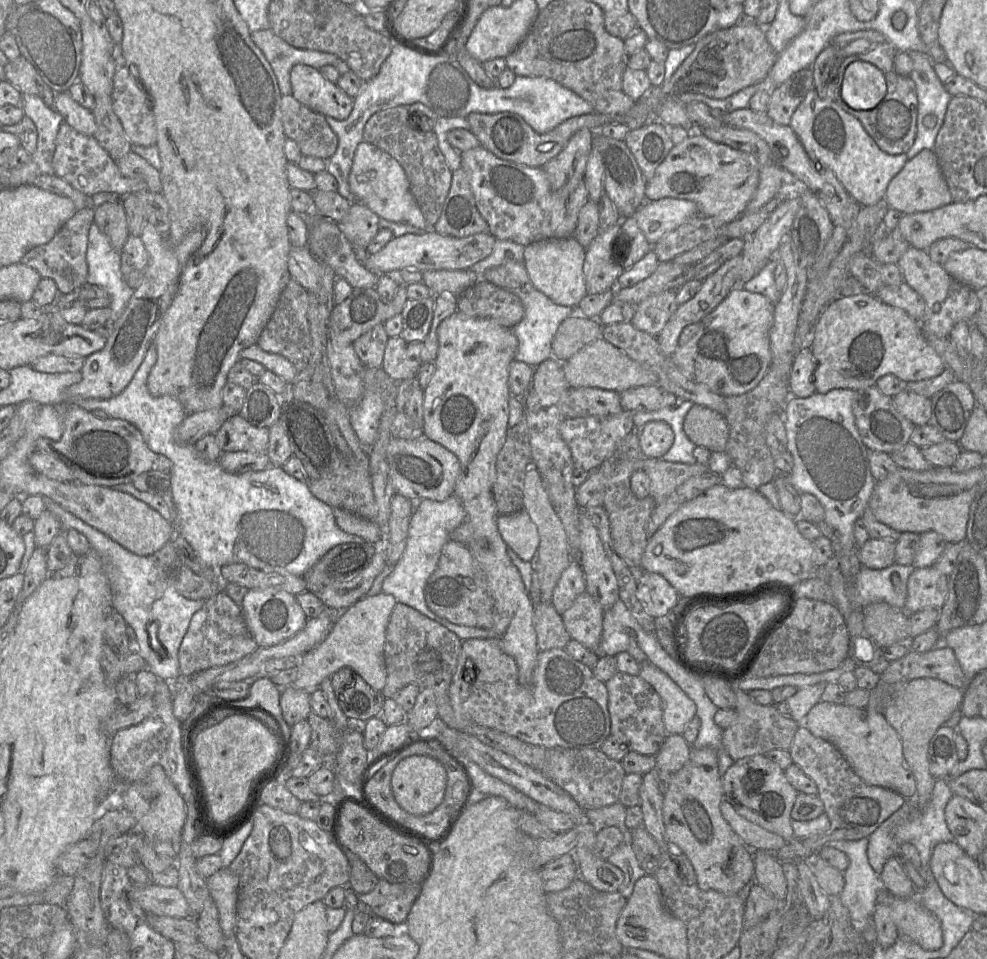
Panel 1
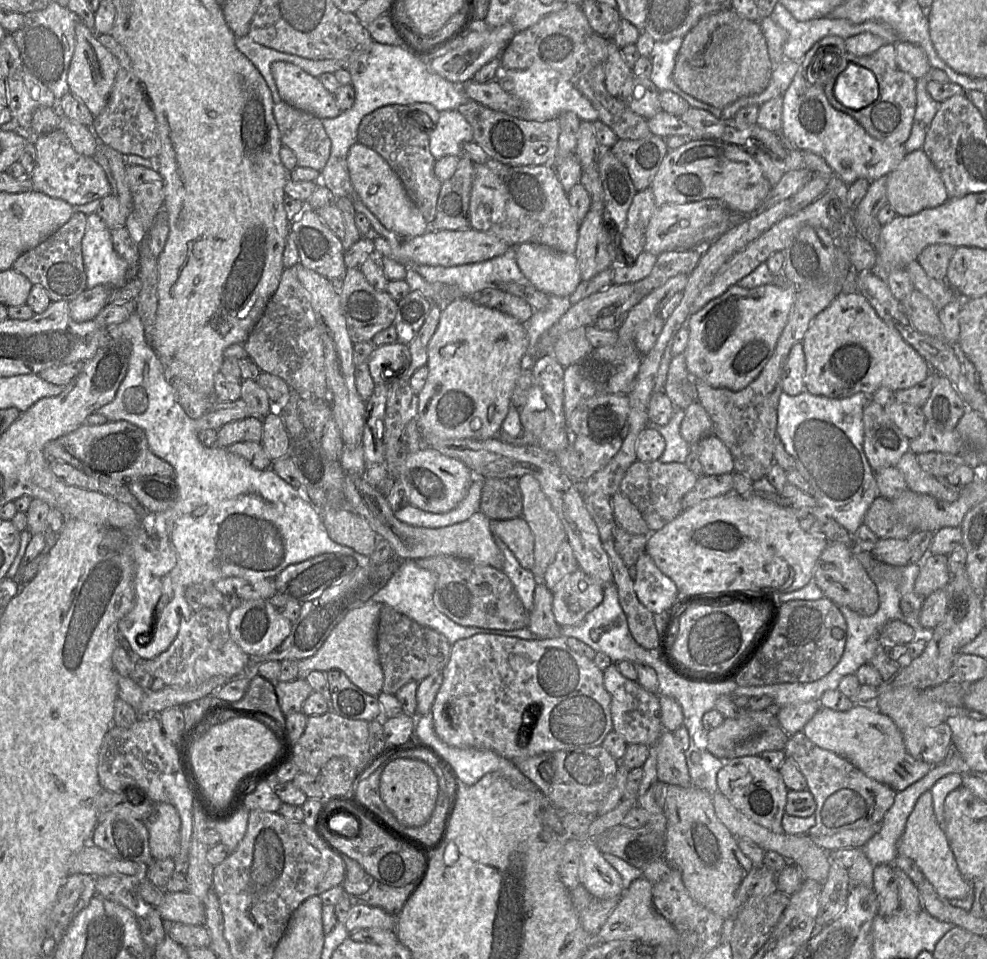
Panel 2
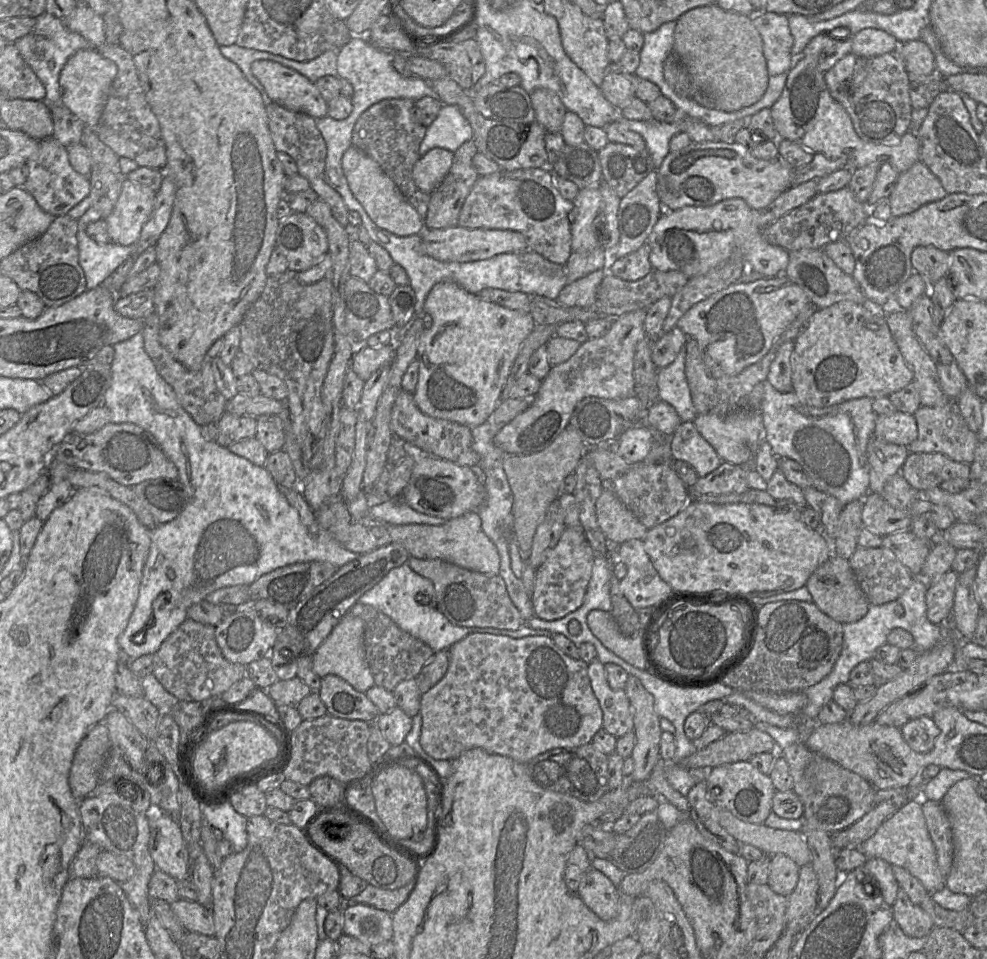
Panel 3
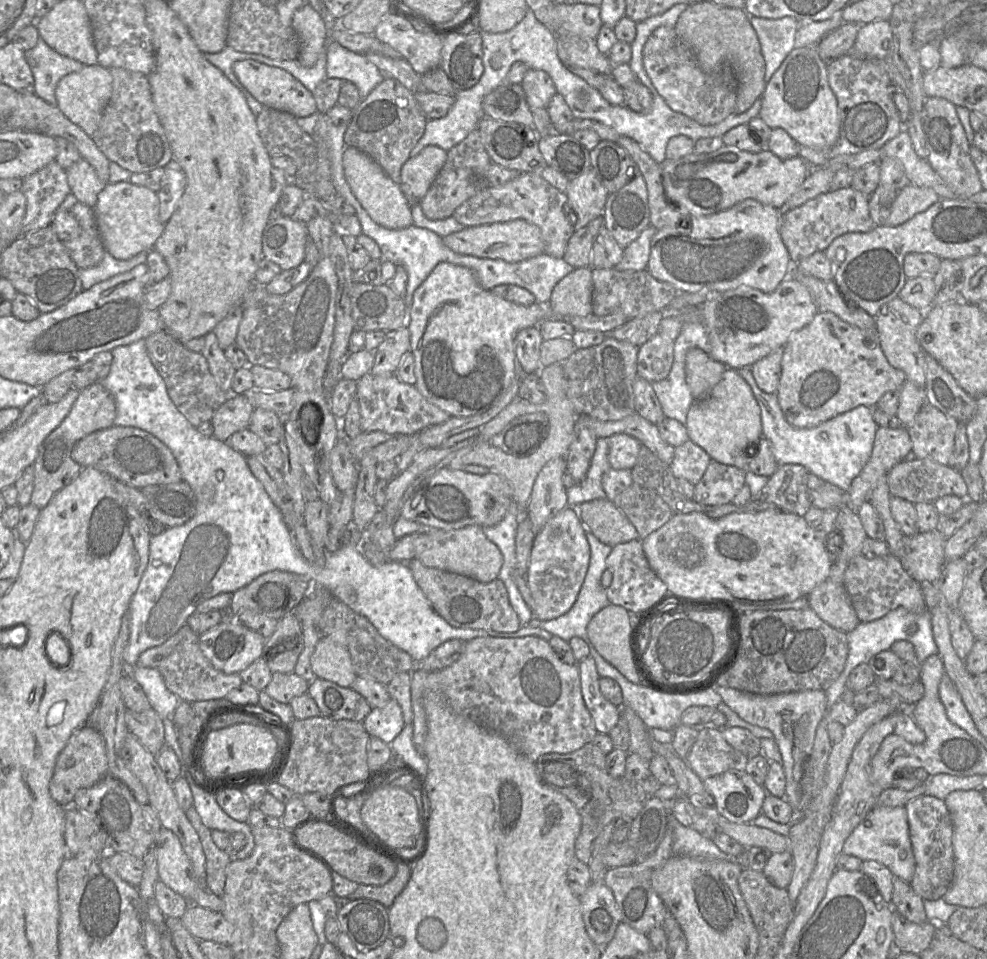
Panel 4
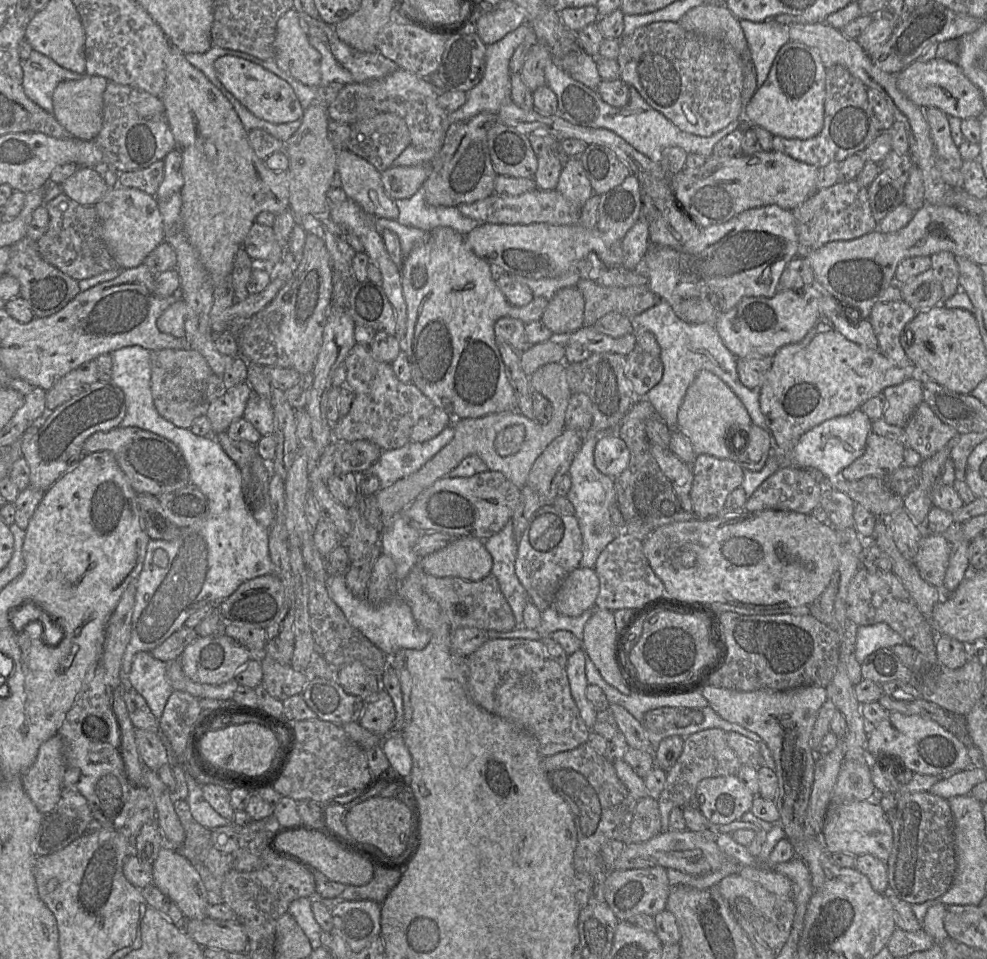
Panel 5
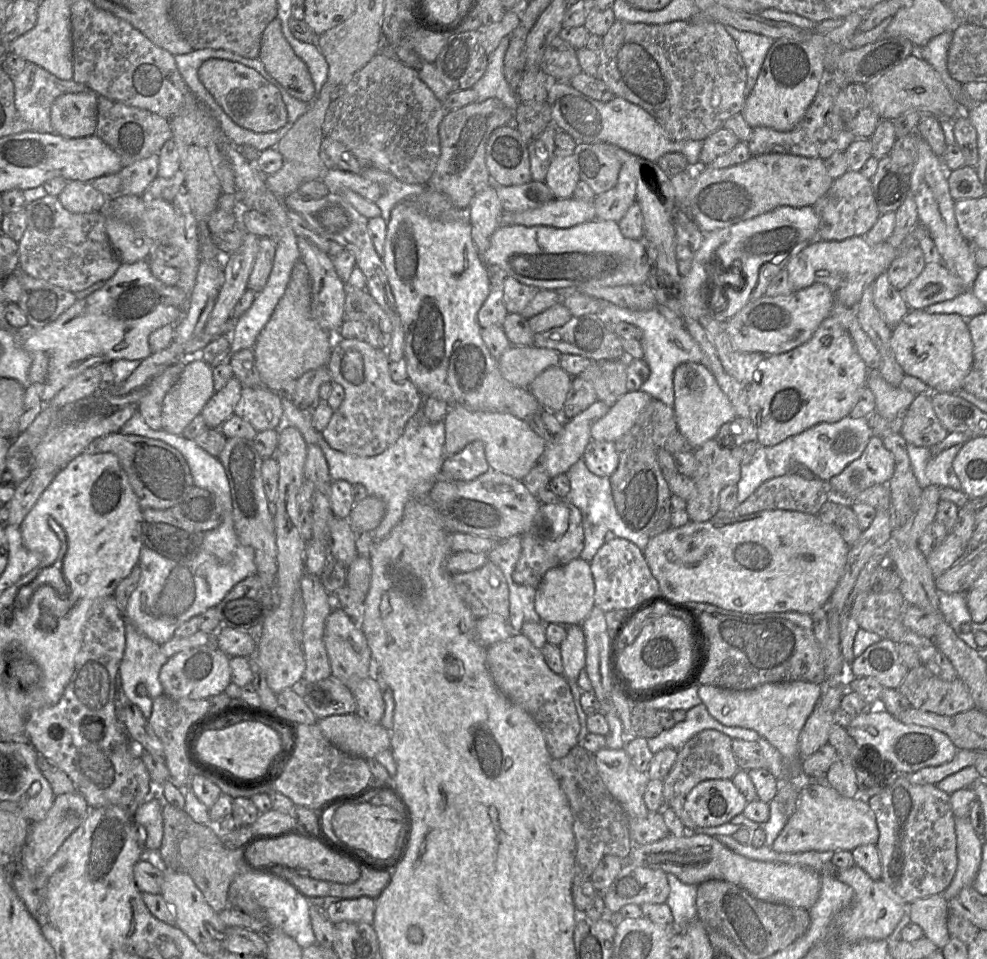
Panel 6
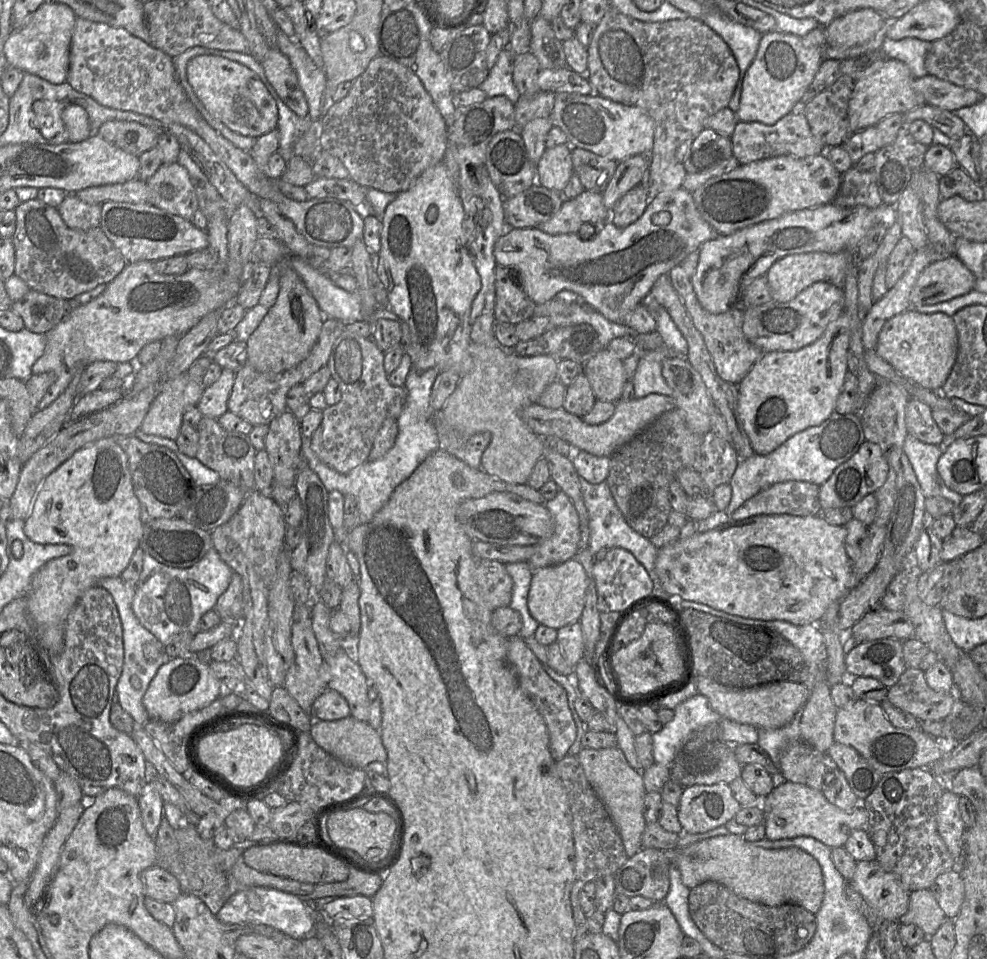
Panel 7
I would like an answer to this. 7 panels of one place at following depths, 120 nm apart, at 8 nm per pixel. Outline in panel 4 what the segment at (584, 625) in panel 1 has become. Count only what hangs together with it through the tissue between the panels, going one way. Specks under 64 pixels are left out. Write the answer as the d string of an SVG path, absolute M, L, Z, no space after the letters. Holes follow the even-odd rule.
M568 506L550 518L535 535L525 573L533 599L533 617L553 620L567 613L581 590L589 566L590 547L576 508Z

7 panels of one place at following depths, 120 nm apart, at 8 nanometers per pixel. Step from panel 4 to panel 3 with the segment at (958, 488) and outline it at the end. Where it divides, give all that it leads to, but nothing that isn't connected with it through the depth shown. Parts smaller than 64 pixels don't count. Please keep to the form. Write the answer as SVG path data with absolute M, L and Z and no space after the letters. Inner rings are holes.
M911 453L900 474L915 490L924 492L951 479L970 479L970 466L942 453Z

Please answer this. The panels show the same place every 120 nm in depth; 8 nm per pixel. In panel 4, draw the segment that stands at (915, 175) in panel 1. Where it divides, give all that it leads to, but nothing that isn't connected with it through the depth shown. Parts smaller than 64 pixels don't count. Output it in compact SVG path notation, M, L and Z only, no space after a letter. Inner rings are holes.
M909 184L898 192L886 225L904 224L939 200L939 195L932 188Z

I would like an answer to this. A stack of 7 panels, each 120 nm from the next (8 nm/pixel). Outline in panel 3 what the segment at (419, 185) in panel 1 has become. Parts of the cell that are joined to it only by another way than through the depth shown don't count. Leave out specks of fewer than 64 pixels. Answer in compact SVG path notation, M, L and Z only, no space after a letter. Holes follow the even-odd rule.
M406 98L383 99L365 110L356 121L352 132L352 146L374 159L383 172L397 185L408 202L425 223L431 194L421 191L413 181L412 170L419 160L419 147L427 128L415 121L415 101Z

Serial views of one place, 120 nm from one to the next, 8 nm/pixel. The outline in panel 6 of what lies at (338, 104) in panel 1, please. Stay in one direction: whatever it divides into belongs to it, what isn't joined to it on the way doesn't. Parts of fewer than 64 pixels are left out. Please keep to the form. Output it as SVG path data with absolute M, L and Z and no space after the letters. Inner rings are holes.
M212 58L198 69L198 77L217 104L237 125L258 133L277 131L288 120L280 90L255 69L239 62Z

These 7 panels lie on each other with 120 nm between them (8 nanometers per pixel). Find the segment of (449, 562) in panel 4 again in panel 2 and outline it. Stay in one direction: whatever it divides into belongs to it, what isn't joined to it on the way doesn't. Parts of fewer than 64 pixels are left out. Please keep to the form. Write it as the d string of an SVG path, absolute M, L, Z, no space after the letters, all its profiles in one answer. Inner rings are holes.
M346 474L344 492L350 511L367 520L373 531L391 545L395 556L400 559L421 559L438 555L455 556L481 565L501 569L503 554L494 542L490 529L491 520L482 512L474 513L460 523L440 527L425 528L402 523L391 510L386 497L370 485L364 475Z

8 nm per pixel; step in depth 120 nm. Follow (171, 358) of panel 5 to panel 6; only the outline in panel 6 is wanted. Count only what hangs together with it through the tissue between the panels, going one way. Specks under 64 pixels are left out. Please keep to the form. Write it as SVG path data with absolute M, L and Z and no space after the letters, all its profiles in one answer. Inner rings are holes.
M186 361L168 366L160 375L153 378L147 385L139 403L139 412L144 421L154 430L161 430L162 403L165 395L178 381Z

